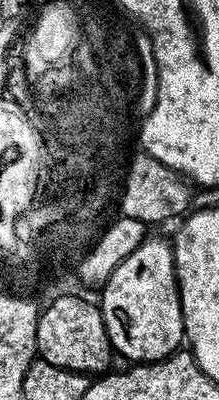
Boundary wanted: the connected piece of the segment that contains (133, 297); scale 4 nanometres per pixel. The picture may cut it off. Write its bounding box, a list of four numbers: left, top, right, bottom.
[101,239,185,362]

